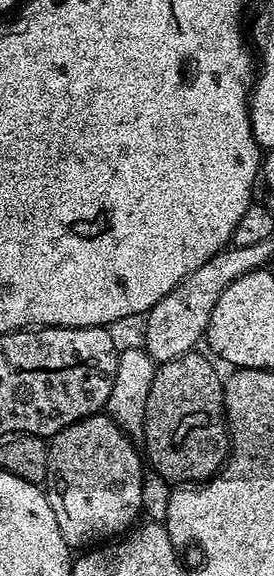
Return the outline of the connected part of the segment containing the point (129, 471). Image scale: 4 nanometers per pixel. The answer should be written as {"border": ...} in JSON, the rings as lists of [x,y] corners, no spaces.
{"border":[[[105,413],[89,415],[86,419],[76,421],[49,440],[50,456],[44,490],[52,505],[52,513],[56,513],[56,525],[60,525],[60,533],[70,548],[86,549],[91,545],[113,540],[129,532],[139,522],[144,511],[142,506],[144,459],[139,448],[138,451],[134,448],[134,443],[135,440],[124,434],[116,425],[116,421],[112,421]]]}

